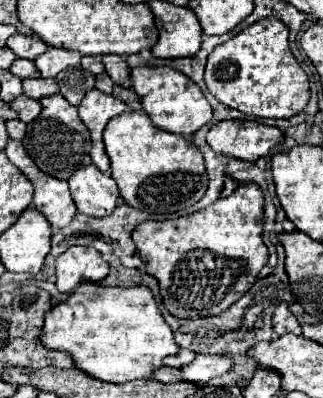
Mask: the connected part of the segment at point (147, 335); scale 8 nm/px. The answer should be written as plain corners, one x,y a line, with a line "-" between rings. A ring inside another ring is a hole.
82,282
64,302
46,316
40,340
48,350
68,352
74,366
102,382
148,380
162,366
162,358
176,354
174,332
164,322
152,292
146,286
106,288

